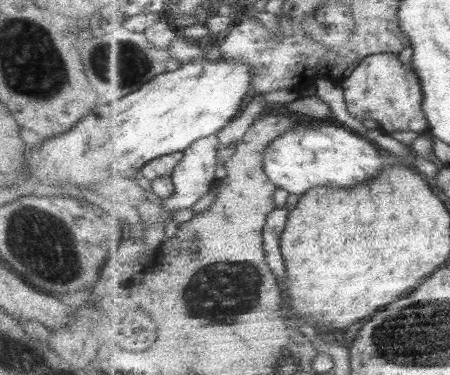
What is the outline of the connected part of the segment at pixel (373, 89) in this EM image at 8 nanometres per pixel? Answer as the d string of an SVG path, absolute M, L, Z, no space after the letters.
M376 53L364 59L356 72L342 82L350 113L360 121L377 121L387 134L402 131L430 134L432 128L425 110L422 79L414 65L405 65L397 55Z

